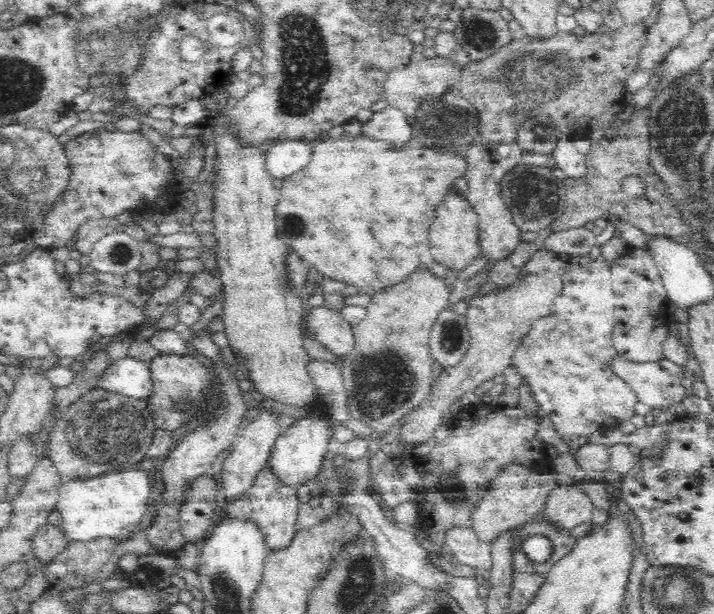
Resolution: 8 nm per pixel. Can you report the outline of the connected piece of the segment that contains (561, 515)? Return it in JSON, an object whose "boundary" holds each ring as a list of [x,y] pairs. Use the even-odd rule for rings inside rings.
{"boundary":[[[575,485],[558,486],[551,490],[545,506],[546,509],[540,512],[533,521],[546,520],[558,528],[568,529],[573,529],[584,522],[591,523],[592,512],[595,508],[590,496]]]}

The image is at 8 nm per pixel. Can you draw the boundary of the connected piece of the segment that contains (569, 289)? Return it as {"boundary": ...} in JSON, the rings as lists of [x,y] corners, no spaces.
{"boundary":[[[543,248],[535,251],[516,274],[516,281],[518,278],[524,280],[528,275],[546,275],[551,280],[556,277],[562,278],[560,286],[564,288],[560,288],[553,301],[556,304],[556,312],[537,318],[533,322],[530,330],[520,340],[520,346],[514,352],[511,366],[522,377],[523,382],[530,386],[534,400],[548,414],[555,432],[568,444],[571,453],[575,453],[586,444],[592,434],[600,434],[600,432],[604,434],[608,430],[618,428],[620,422],[630,420],[636,414],[634,408],[640,400],[635,390],[632,390],[630,385],[614,371],[614,362],[619,358],[613,341],[616,340],[614,323],[618,322],[618,318],[614,315],[616,296],[613,290],[610,261],[601,255],[597,257],[570,255]]]}

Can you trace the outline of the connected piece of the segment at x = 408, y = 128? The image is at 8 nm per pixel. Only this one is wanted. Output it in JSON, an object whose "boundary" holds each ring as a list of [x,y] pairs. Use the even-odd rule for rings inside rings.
{"boundary":[[[388,104],[383,110],[374,112],[372,117],[362,124],[361,132],[370,138],[388,140],[402,144],[412,137],[412,123],[406,113],[397,106]]]}

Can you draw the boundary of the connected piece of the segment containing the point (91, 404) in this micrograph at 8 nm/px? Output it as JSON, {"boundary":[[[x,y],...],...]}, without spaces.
{"boundary":[[[97,386],[84,392],[76,402],[66,406],[66,410],[60,411],[60,416],[55,418],[53,430],[49,434],[46,455],[64,481],[88,479],[112,470],[130,470],[134,468],[134,464],[140,464],[146,458],[156,428],[152,413],[147,407],[147,399],[130,398]]]}

